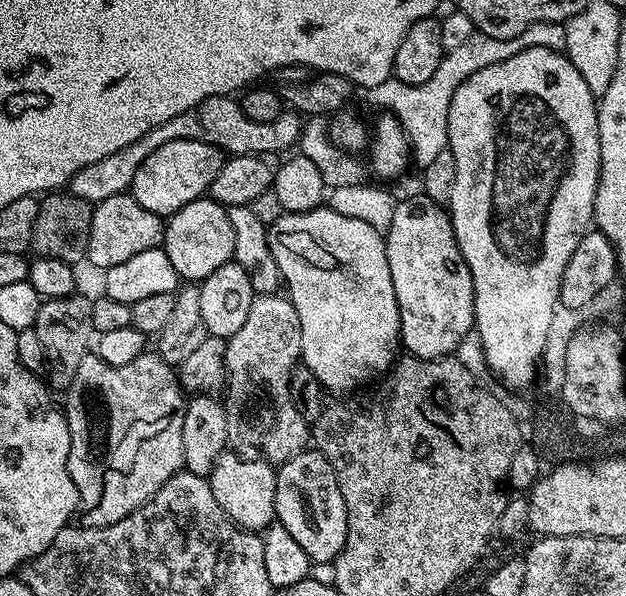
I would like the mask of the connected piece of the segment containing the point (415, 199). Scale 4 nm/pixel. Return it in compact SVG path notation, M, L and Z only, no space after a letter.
M423 194L412 196L409 200L401 199L394 210L394 222L390 222L386 233L386 258L390 262L390 278L394 278L394 294L398 302L398 310L400 311L400 340L408 347L407 351L414 356L421 356L423 360L438 360L448 358L455 353L459 343L462 342L468 331L474 328L476 315L474 314L474 282L470 278L470 266L466 266L466 262L462 258L462 250L458 246L458 242L454 238L454 226L452 225L452 217L441 205Z

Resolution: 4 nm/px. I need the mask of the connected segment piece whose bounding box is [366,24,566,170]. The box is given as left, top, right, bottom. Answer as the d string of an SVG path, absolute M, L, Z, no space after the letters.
M535 24L516 40L503 40L474 34L462 42L462 46L454 46L445 51L442 62L438 62L438 70L426 82L418 86L410 86L406 82L389 78L378 86L367 89L366 96L374 107L396 117L402 130L408 135L408 145L412 148L412 160L417 169L430 166L430 162L448 147L448 115L450 114L450 98L454 98L454 90L470 78L470 74L478 74L478 70L486 70L486 66L494 66L494 62L506 62L506 58L514 58L523 48L542 46L555 52L564 52L566 34L563 24Z

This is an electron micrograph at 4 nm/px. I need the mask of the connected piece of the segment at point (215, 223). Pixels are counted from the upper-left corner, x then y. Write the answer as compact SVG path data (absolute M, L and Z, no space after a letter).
M201 198L182 206L164 225L163 250L174 270L184 282L205 280L218 266L229 263L234 252L234 226L230 226L228 209L211 198Z

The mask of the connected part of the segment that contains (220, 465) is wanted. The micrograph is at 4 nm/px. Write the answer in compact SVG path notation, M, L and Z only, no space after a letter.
M226 450L218 458L212 471L210 483L218 506L226 513L237 528L263 530L276 520L276 474L277 469L263 458L243 460L235 451Z

